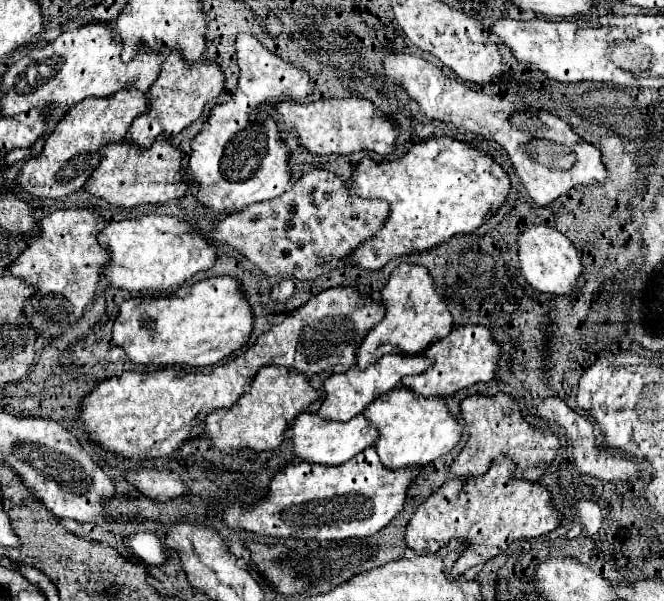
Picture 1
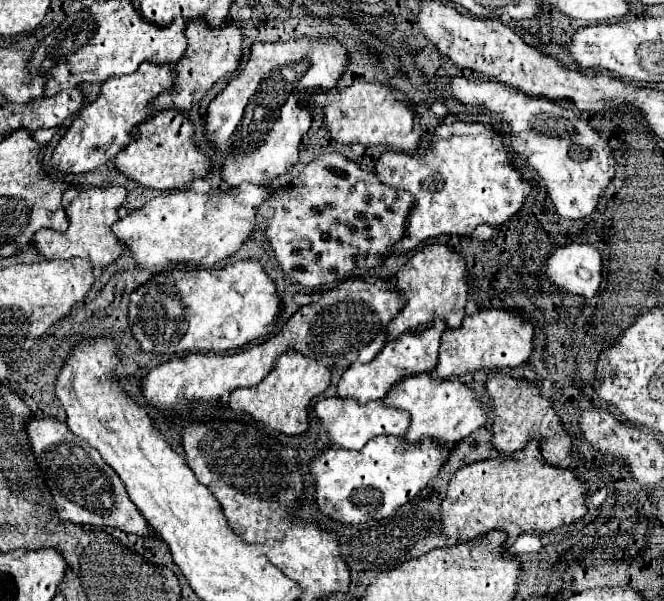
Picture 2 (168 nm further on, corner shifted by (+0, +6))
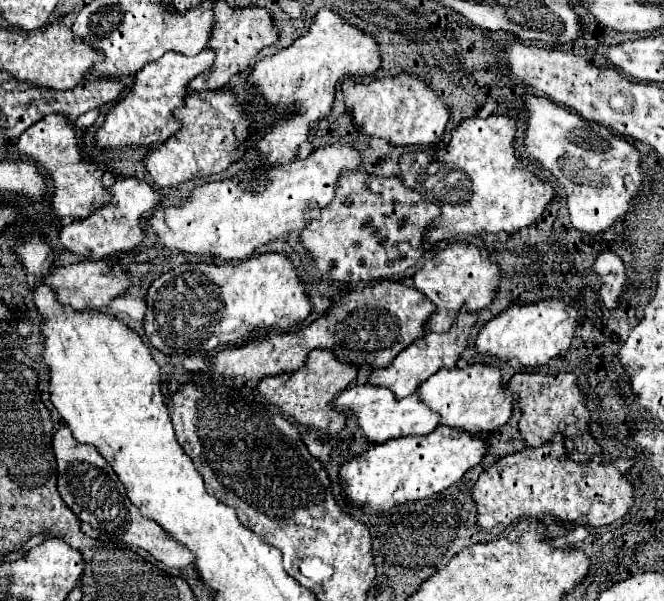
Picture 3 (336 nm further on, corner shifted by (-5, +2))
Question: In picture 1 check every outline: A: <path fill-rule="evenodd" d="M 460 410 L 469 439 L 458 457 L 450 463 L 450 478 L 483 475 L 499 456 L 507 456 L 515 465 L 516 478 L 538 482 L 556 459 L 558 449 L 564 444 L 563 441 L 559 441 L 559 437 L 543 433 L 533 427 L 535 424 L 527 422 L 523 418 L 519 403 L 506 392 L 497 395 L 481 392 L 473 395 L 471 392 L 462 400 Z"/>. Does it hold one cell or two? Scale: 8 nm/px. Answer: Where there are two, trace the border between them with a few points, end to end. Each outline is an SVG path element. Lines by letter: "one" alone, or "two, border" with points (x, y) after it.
A: one

